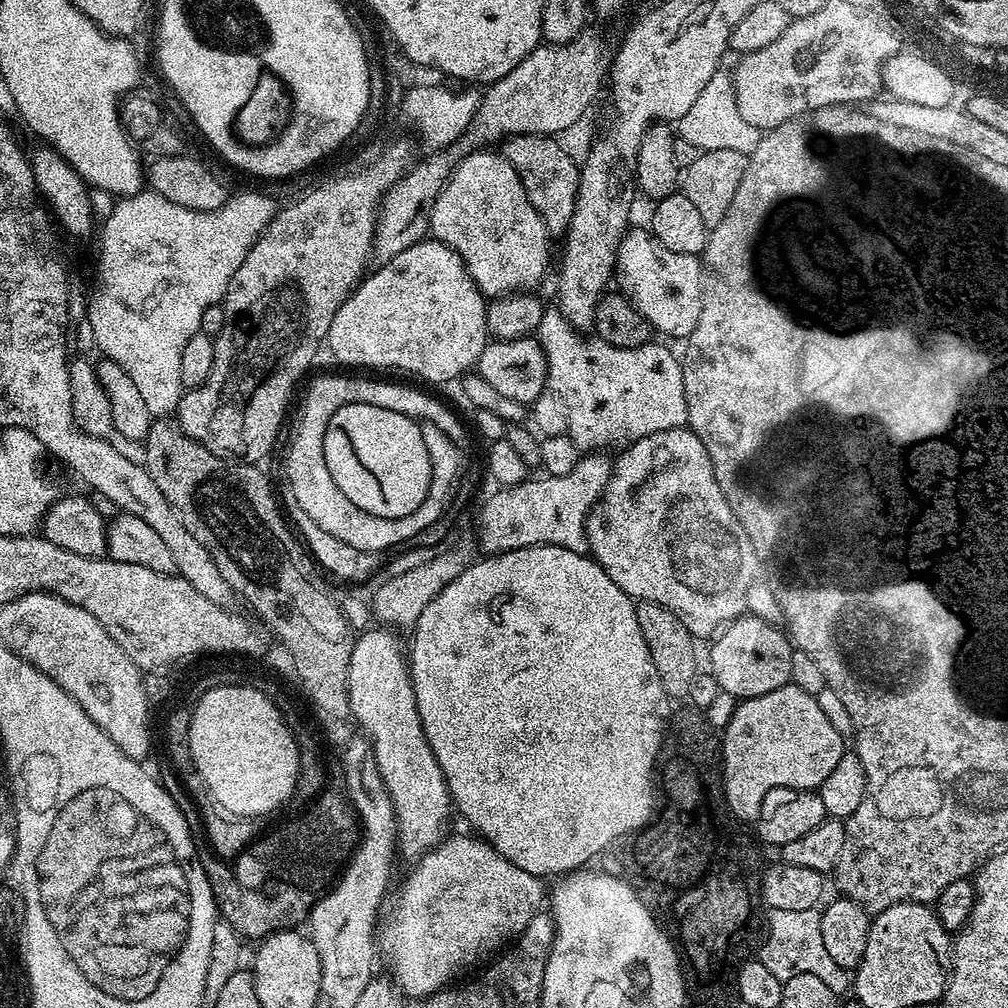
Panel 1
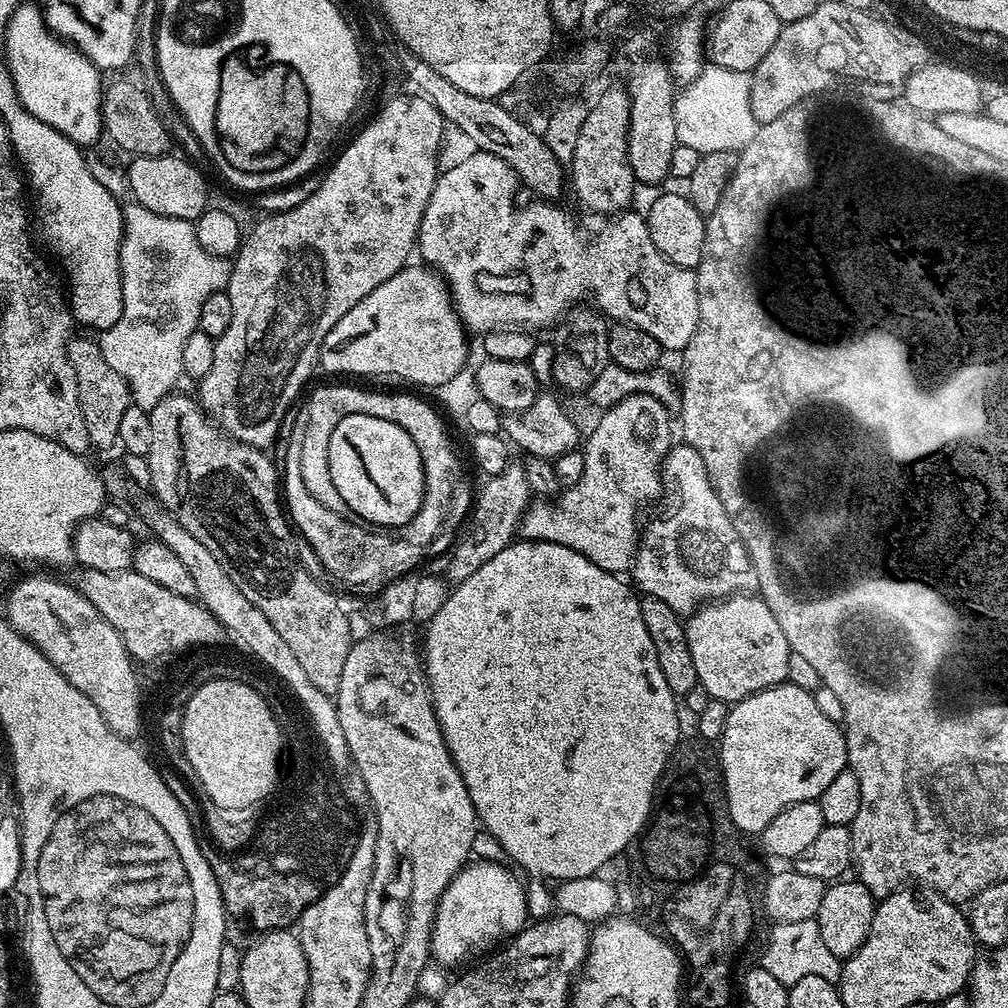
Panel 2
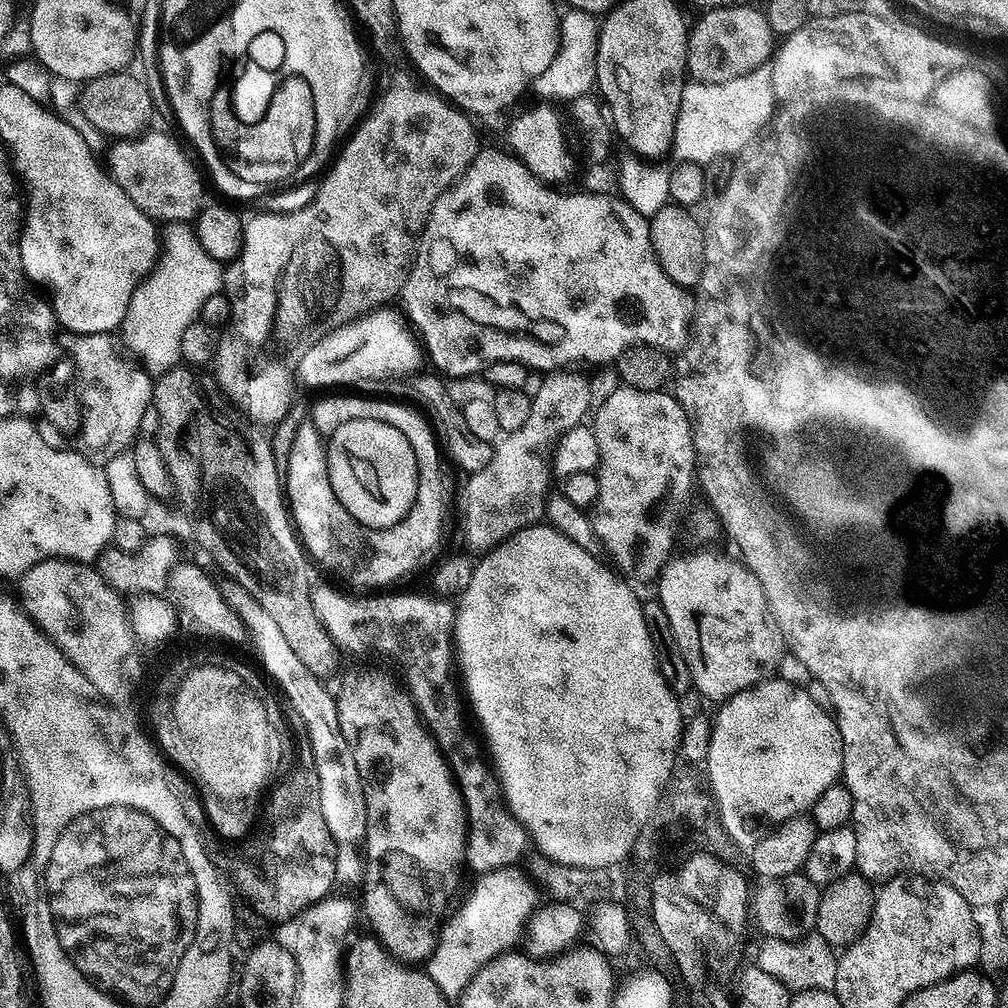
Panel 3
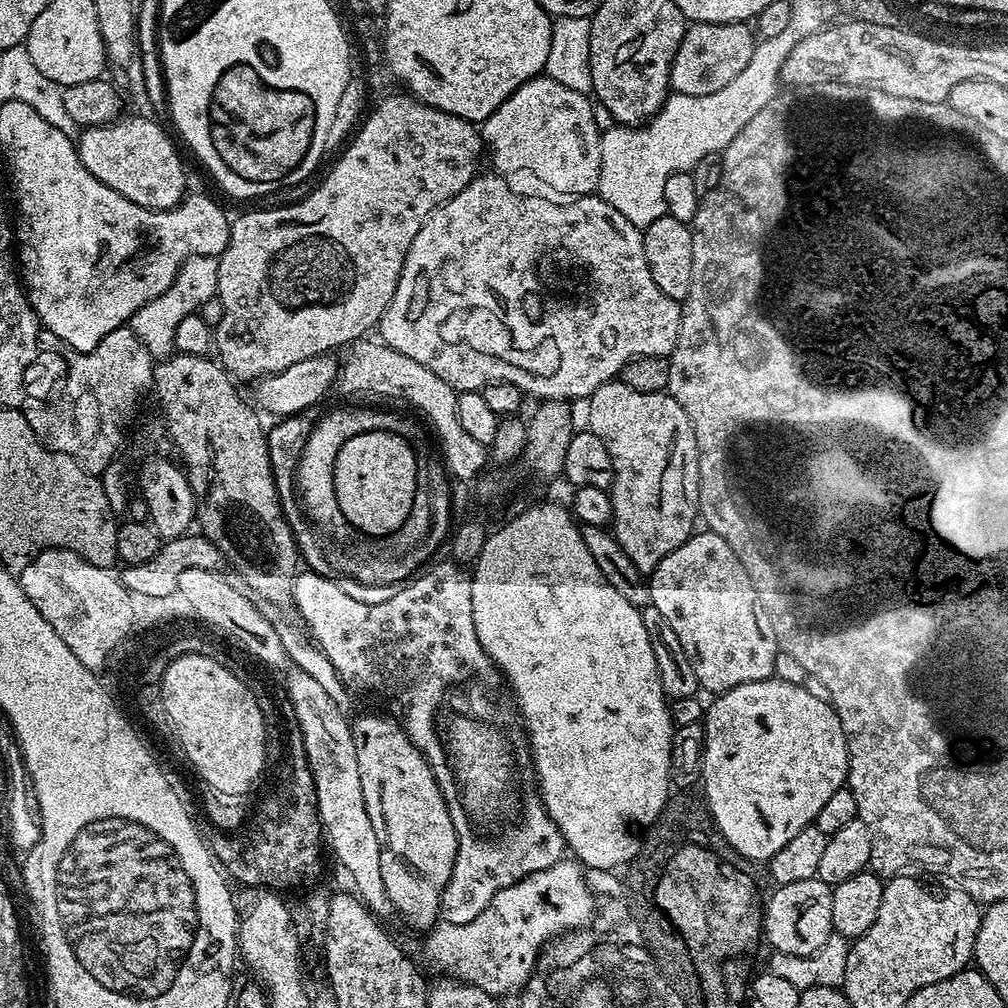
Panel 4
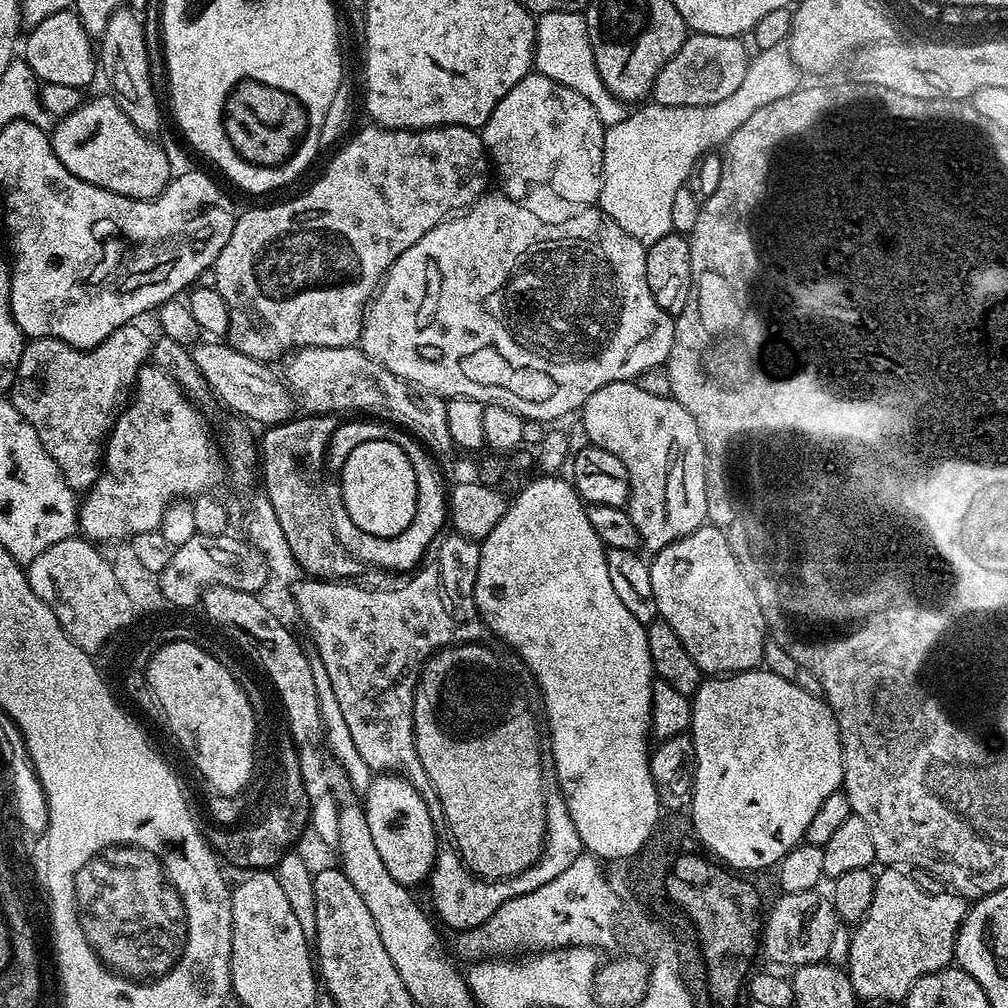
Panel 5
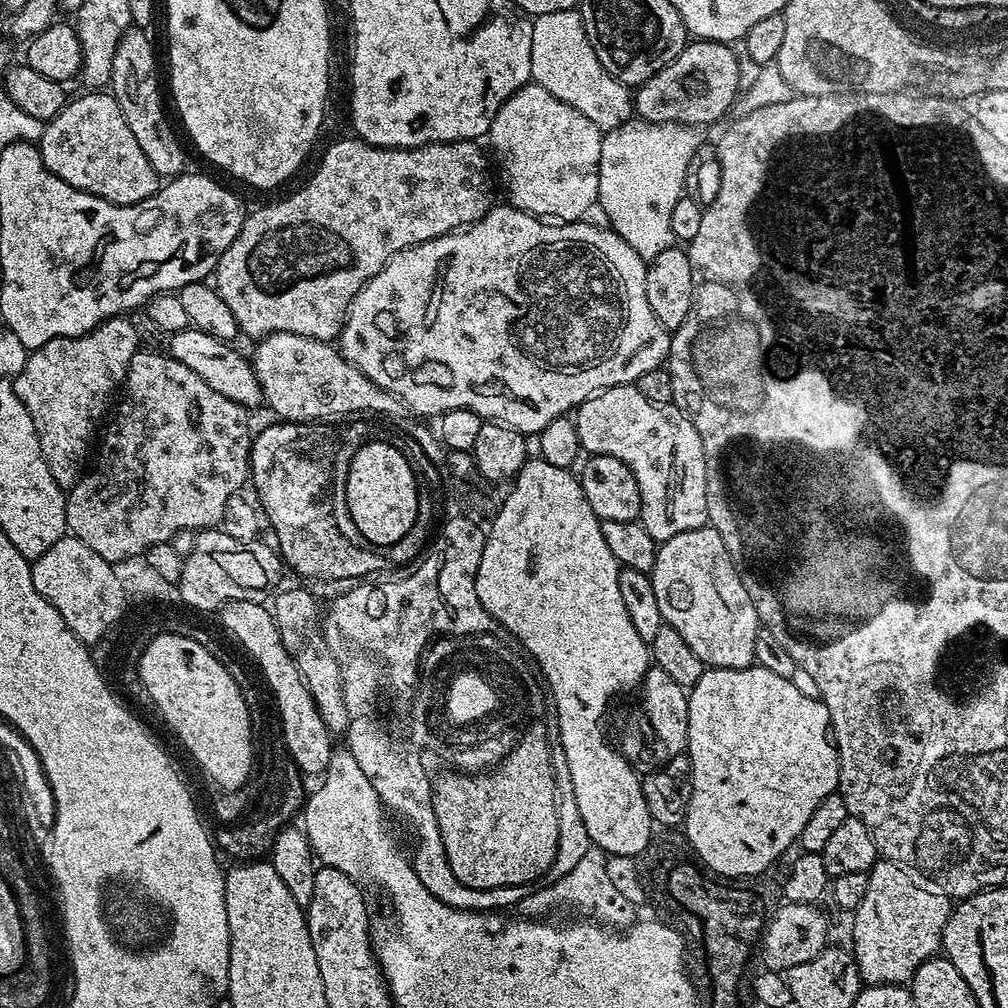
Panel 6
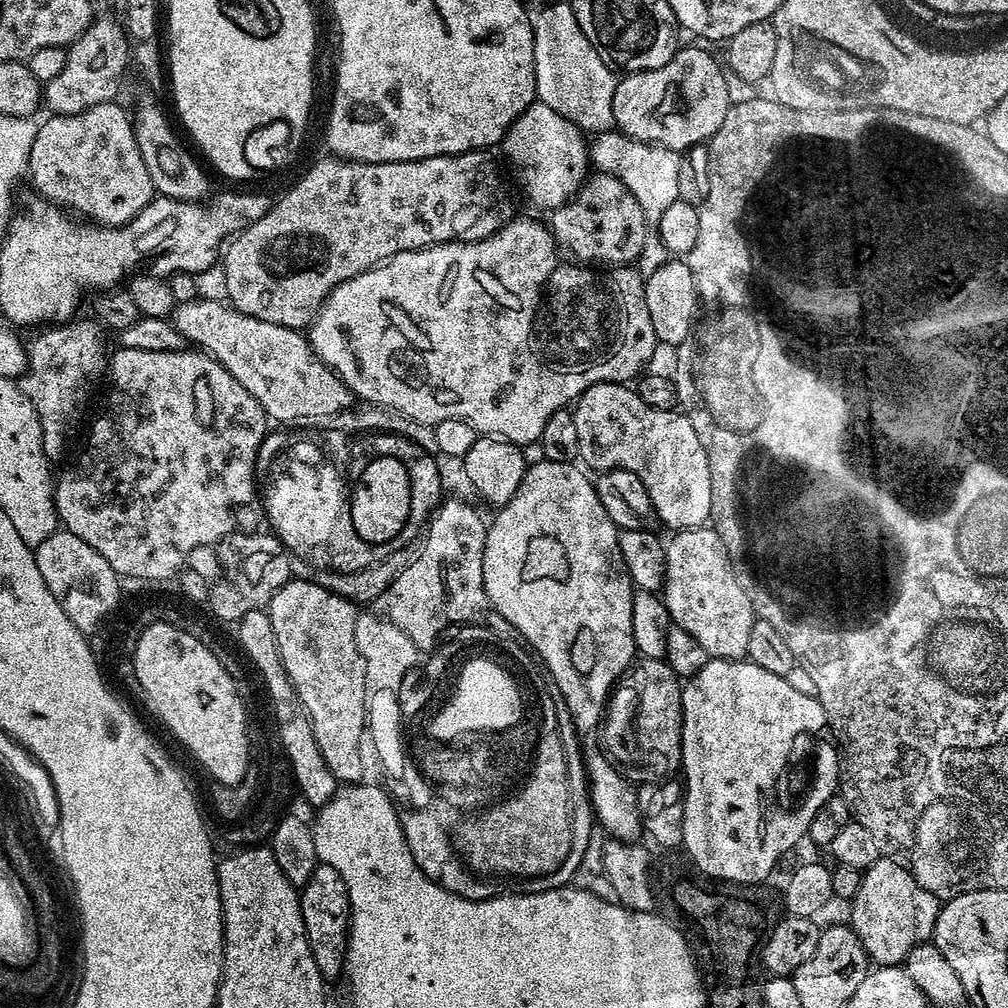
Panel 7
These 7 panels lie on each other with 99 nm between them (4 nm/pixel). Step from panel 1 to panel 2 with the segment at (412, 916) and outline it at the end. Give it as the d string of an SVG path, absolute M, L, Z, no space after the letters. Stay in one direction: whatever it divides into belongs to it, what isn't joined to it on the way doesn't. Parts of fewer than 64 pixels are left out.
M477 859L465 864L449 882L440 895L432 923L430 956L437 965L449 966L448 964L460 964L471 956L483 957L501 942L507 942L518 935L529 923L524 897L525 885L516 881L511 870L513 871L511 867L503 863Z

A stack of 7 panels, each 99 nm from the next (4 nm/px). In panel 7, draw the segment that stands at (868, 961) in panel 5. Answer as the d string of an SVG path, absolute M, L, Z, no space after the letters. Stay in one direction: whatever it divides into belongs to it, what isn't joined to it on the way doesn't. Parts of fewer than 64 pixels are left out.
M881 858L863 869L858 894L850 902L850 926L858 934L869 961L876 966L900 966L914 946L931 941L941 901L922 890L905 865Z

